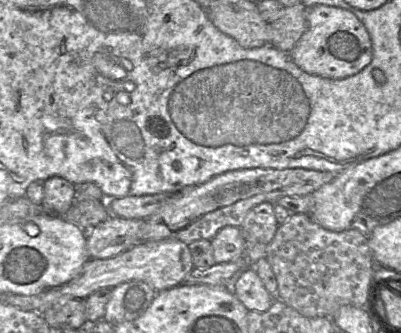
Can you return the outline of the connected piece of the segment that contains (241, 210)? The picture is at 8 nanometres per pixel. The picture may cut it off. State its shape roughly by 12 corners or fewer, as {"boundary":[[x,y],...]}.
{"boundary":[[303,168],[219,174],[172,194],[140,242],[211,240],[254,206],[306,196],[336,174]]}

